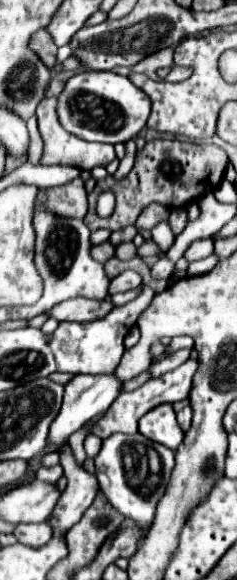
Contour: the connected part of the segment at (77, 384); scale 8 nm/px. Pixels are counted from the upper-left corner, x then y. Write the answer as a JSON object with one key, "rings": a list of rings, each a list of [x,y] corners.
{"rings":[[[111,374],[111,376],[73,376],[67,384],[65,384],[65,396],[63,396],[63,406],[57,414],[57,418],[53,420],[51,428],[49,428],[49,446],[45,446],[45,452],[39,452],[37,456],[33,456],[33,460],[29,460],[29,472],[37,472],[37,468],[41,466],[41,460],[43,456],[51,454],[51,452],[57,452],[61,450],[61,446],[67,444],[69,436],[79,430],[87,420],[91,420],[93,416],[105,412],[111,402],[119,396],[121,392],[121,382]]]}

